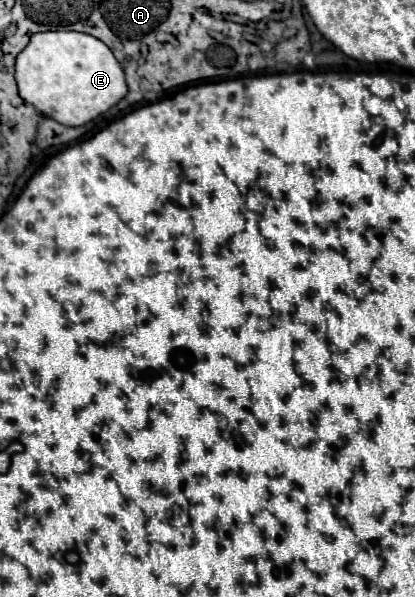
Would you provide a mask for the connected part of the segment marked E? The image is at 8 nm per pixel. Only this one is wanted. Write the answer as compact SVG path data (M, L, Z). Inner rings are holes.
M72 30L32 34L28 46L16 58L16 82L26 102L64 126L82 126L94 120L128 92L124 70L112 50L102 40Z

